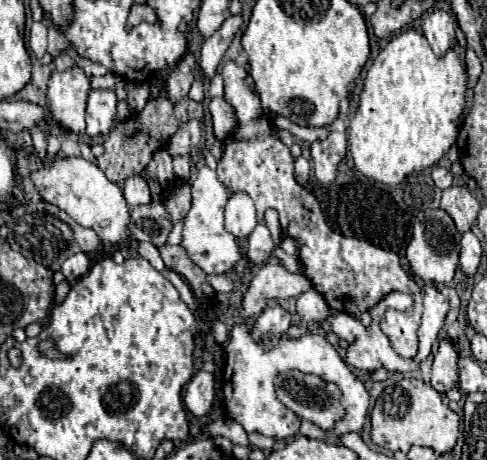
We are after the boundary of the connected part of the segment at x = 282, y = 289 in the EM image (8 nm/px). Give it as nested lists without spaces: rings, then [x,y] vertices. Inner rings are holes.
[[[276,260],[266,262],[262,268],[256,270],[248,290],[244,292],[240,316],[242,318],[258,316],[266,308],[268,300],[300,296],[304,290],[310,288],[312,288],[310,282],[302,274],[294,274],[282,268],[282,264]]]

